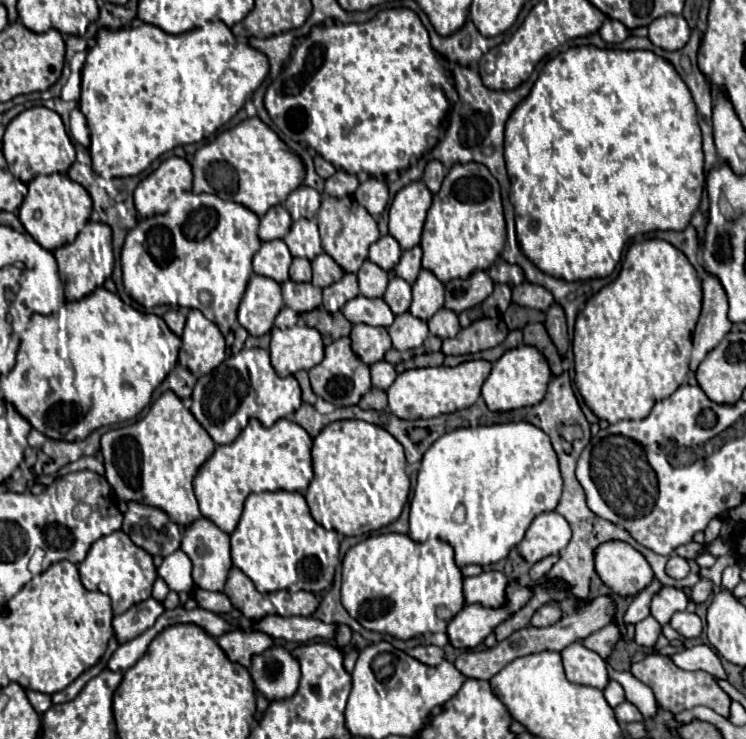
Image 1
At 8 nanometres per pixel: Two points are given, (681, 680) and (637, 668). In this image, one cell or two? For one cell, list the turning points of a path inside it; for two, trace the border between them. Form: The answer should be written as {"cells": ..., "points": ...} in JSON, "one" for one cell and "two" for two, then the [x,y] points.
{"cells":"one","points":[[675,688]]}

